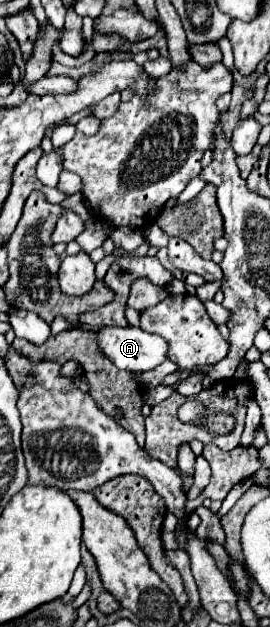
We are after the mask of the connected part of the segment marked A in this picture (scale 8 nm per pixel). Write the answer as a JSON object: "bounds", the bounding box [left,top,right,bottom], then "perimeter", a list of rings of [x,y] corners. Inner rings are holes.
{"bounds":[95,326,167,372],"perimeter":[[[101,326],[95,330],[97,334],[97,346],[107,356],[119,370],[129,370],[129,372],[143,372],[143,370],[153,370],[159,366],[163,360],[167,360],[167,342],[161,336],[143,332],[141,328],[107,328]]]}

